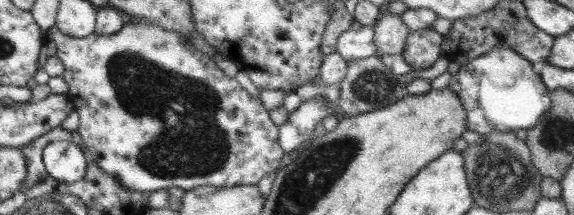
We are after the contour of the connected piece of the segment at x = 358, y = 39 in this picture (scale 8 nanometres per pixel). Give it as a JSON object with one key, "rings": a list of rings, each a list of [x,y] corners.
{"rings":[[[357,20],[337,38],[337,51],[345,61],[363,59],[377,53],[374,26],[361,25]]]}

